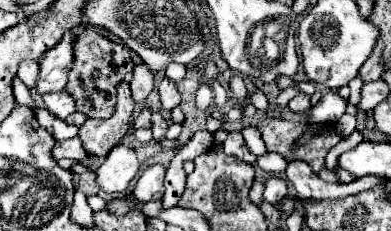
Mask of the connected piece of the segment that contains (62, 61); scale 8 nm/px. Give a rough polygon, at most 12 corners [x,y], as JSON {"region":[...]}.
{"region":[[72,33],[38,61],[32,91],[62,91],[72,63]]}

